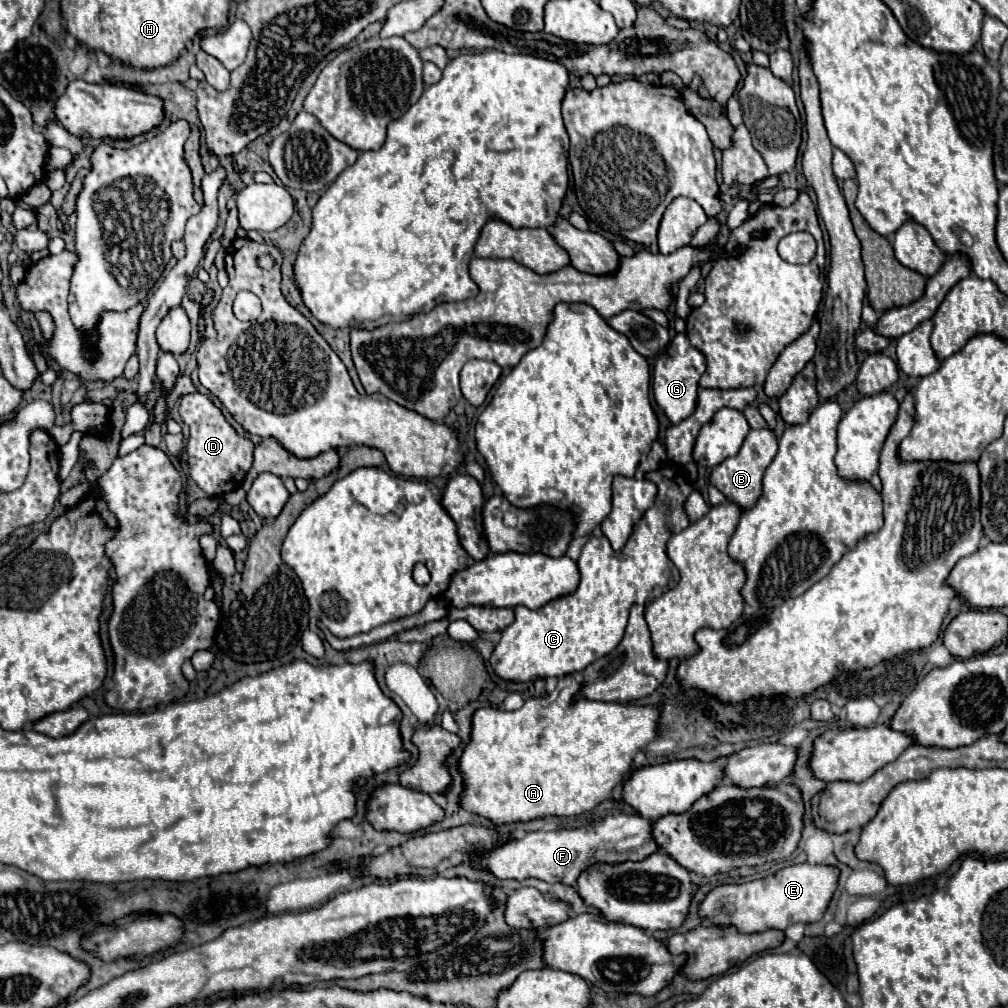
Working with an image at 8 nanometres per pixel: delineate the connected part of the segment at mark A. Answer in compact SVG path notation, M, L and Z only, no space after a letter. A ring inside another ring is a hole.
M565 676L551 694L543 698L529 698L519 710L475 710L471 718L469 742L459 756L459 772L463 776L459 804L463 810L475 812L493 824L513 824L545 816L579 816L611 796L611 790L619 786L631 770L633 756L655 740L659 708L593 700L577 700L571 704L577 690L579 682L573 676Z

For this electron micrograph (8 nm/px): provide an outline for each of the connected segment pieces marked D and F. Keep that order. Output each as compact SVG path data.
M193 392L183 396L179 414L183 422L191 428L191 436L187 442L189 456L189 476L207 492L207 496L223 496L241 486L245 474L253 464L255 444L241 436L223 416L223 412L201 392Z
M611 814L607 818L595 820L591 822L591 826L581 826L575 830L551 830L551 832L529 832L525 838L521 840L511 840L507 844L501 844L493 850L487 852L471 852L469 854L469 864L477 870L485 870L489 874L493 874L495 878L501 880L525 880L525 878L537 878L543 882L561 882L567 886L575 886L575 880L579 876L581 870L591 868L597 862L607 862L607 864L617 864L617 862L625 862L625 860L643 860L649 854L653 854L657 850L655 840L651 838L651 824L641 818L641 816L629 816L629 814Z

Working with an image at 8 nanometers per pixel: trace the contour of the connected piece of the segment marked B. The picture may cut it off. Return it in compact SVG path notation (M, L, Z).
M761 428L761 430L751 430L739 450L737 456L723 460L719 466L713 468L709 482L727 496L727 500L735 502L741 510L749 510L755 506L755 502L759 500L759 496L763 494L763 474L767 470L767 466L771 464L773 456L777 454L777 438L769 428Z

